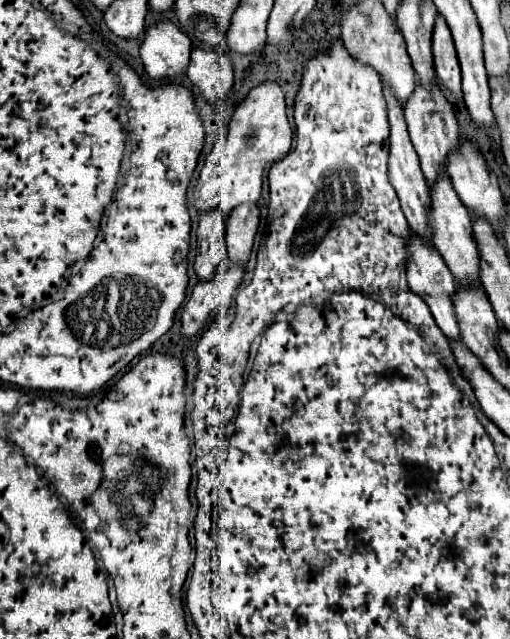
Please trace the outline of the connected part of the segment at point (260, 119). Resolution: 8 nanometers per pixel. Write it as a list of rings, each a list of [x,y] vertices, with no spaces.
[[[265,81],[257,85],[257,89],[251,89],[247,97],[237,105],[231,117],[223,157],[215,157],[213,151],[205,159],[205,165],[201,169],[195,187],[195,207],[199,209],[199,213],[215,207],[215,197],[219,199],[219,209],[223,211],[225,217],[241,203],[257,203],[261,195],[265,167],[287,155],[291,147],[291,139],[293,139],[293,131],[285,115],[285,99],[281,87],[273,81]]]

